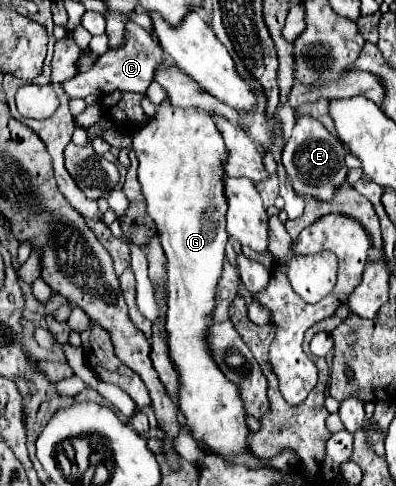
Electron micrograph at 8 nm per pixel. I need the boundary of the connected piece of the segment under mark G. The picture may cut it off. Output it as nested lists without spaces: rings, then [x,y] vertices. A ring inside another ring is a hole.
[[[163,101],[157,109],[155,119],[133,135],[133,151],[139,159],[139,181],[147,201],[147,213],[153,217],[163,251],[167,255],[167,347],[171,363],[179,375],[179,409],[184,415],[184,427],[195,439],[197,447],[207,447],[211,453],[219,455],[227,465],[235,465],[239,453],[249,453],[247,437],[251,433],[247,425],[247,411],[241,399],[241,389],[237,383],[221,375],[221,369],[209,353],[209,325],[215,311],[215,291],[223,271],[227,231],[225,231],[225,195],[221,187],[225,149],[221,133],[217,131],[213,119],[197,107],[175,109]]]

